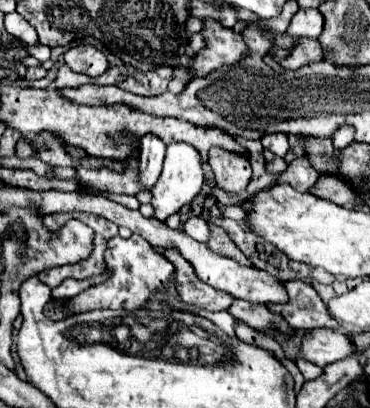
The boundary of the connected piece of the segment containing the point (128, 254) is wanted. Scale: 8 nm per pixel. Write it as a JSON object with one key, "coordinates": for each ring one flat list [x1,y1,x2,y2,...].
{"coordinates":[[117,234,117,238,111,238,107,242,107,250,105,250,105,262,109,262,107,270,111,272,111,278,105,284,99,286,91,286,85,292,81,292,79,296,71,298,71,302,67,304,69,312,85,312,85,310,99,310,99,308,123,308,123,310,137,310,145,304,145,300,153,294,165,292,167,282,173,278,173,264,159,254,151,244,147,244,147,240,139,238,139,236,131,236,131,238,121,238]]}

